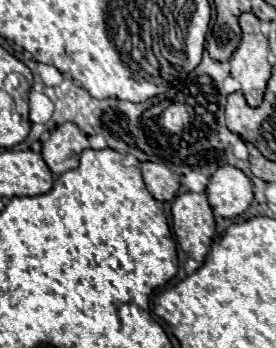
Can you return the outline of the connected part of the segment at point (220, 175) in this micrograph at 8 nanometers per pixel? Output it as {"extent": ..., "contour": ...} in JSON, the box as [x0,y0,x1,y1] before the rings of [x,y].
{"extent":[206,166,252,218],"contour":[[[220,166],[206,186],[212,212],[222,218],[234,218],[242,214],[252,202],[252,182],[234,166]]]}

